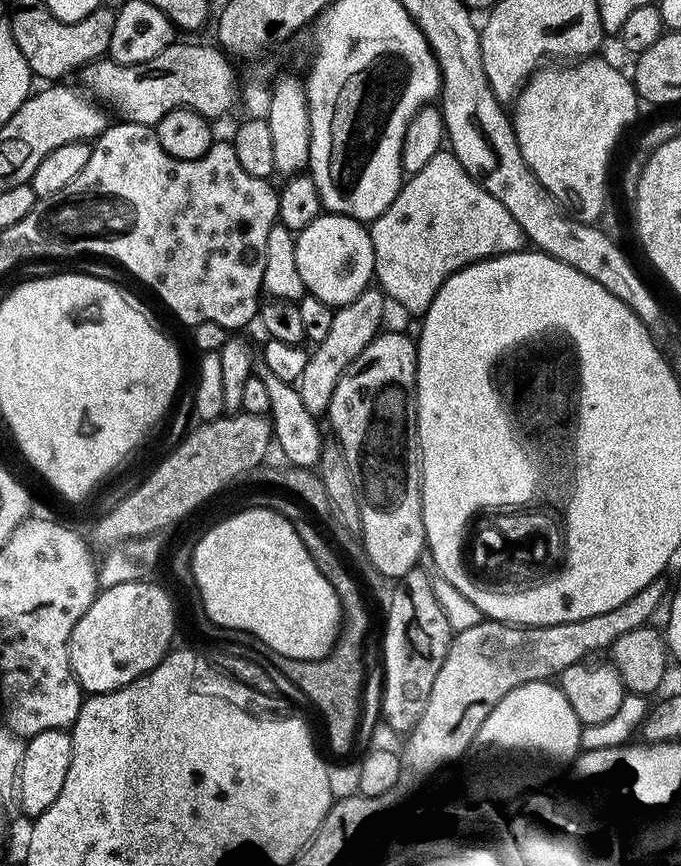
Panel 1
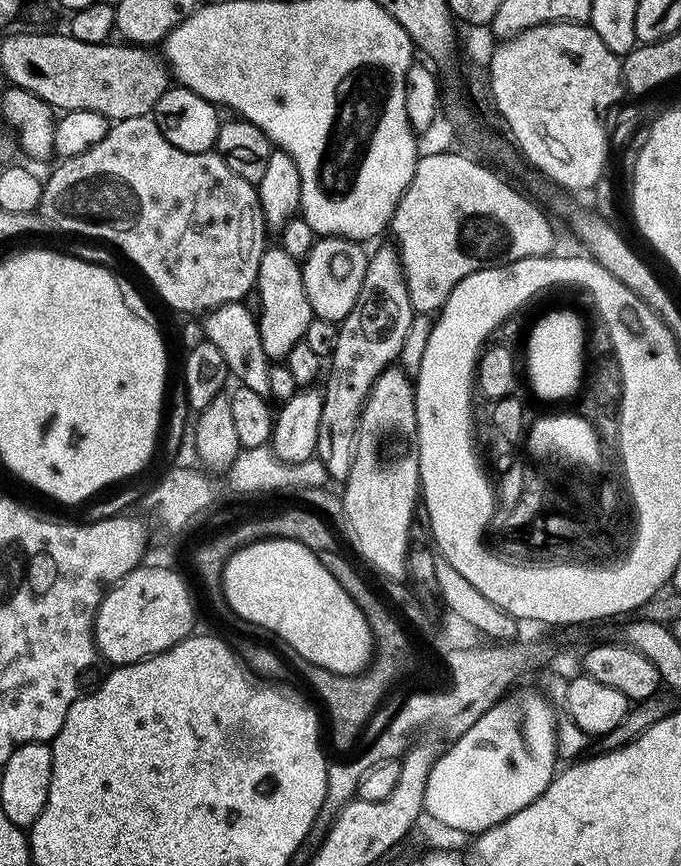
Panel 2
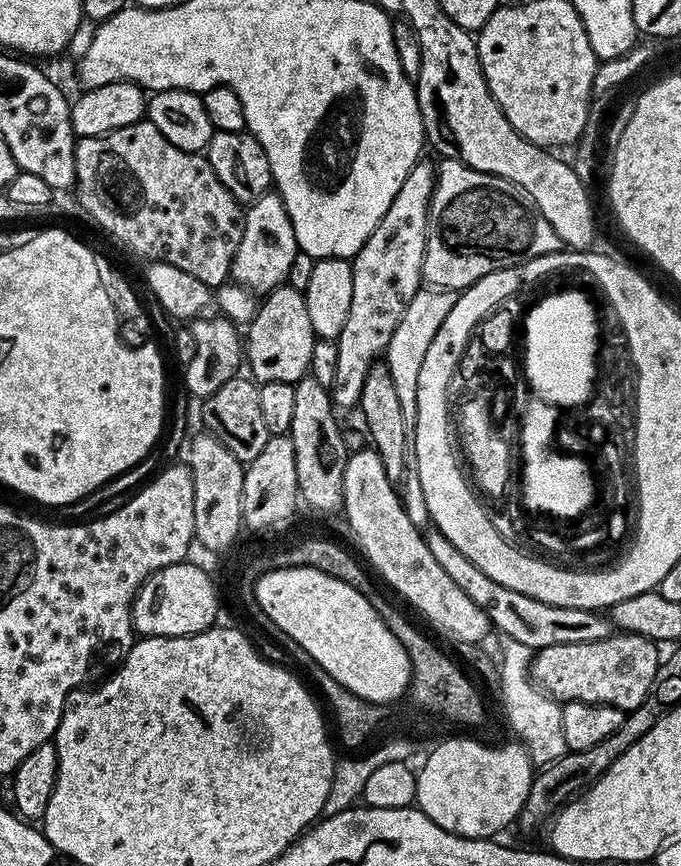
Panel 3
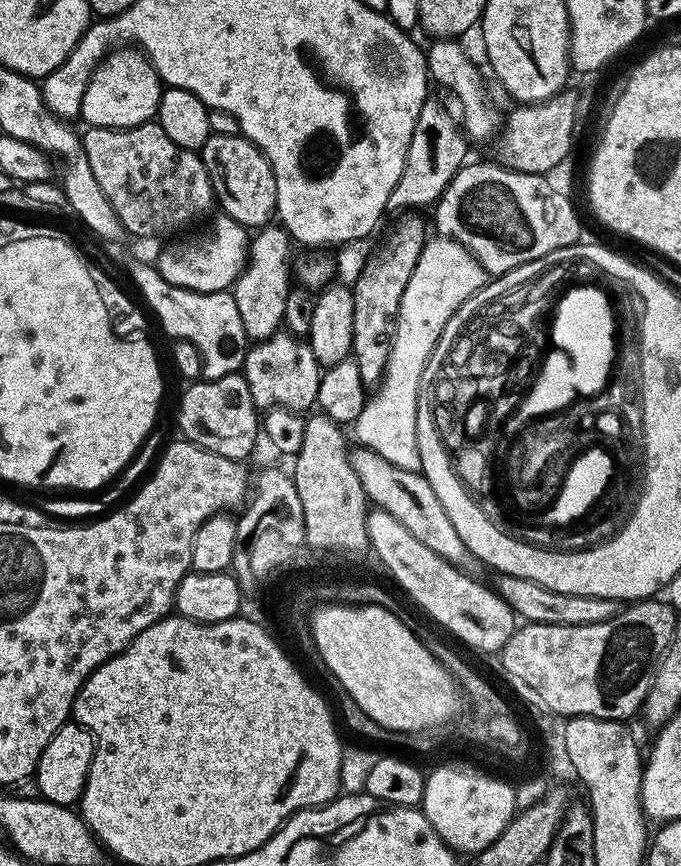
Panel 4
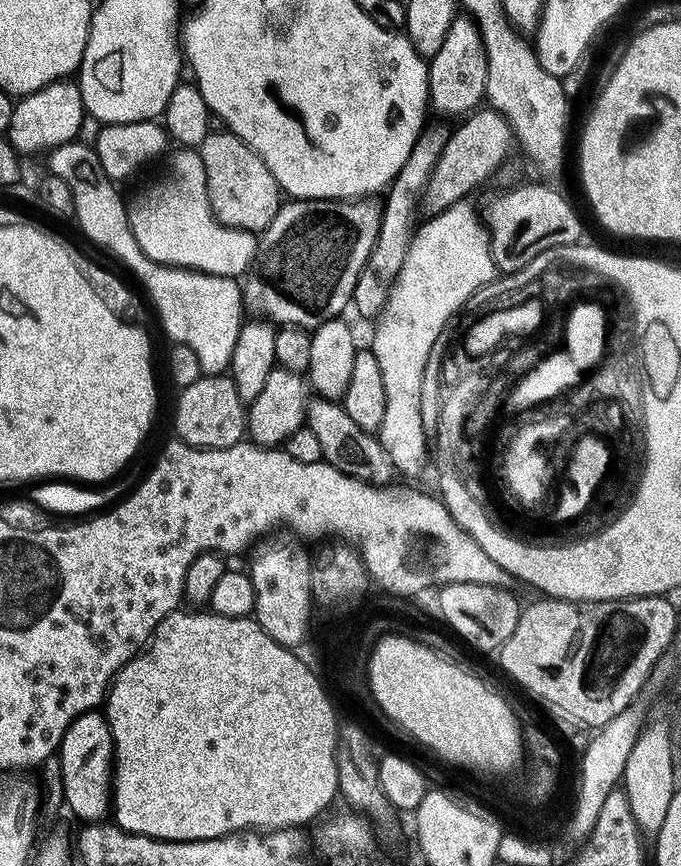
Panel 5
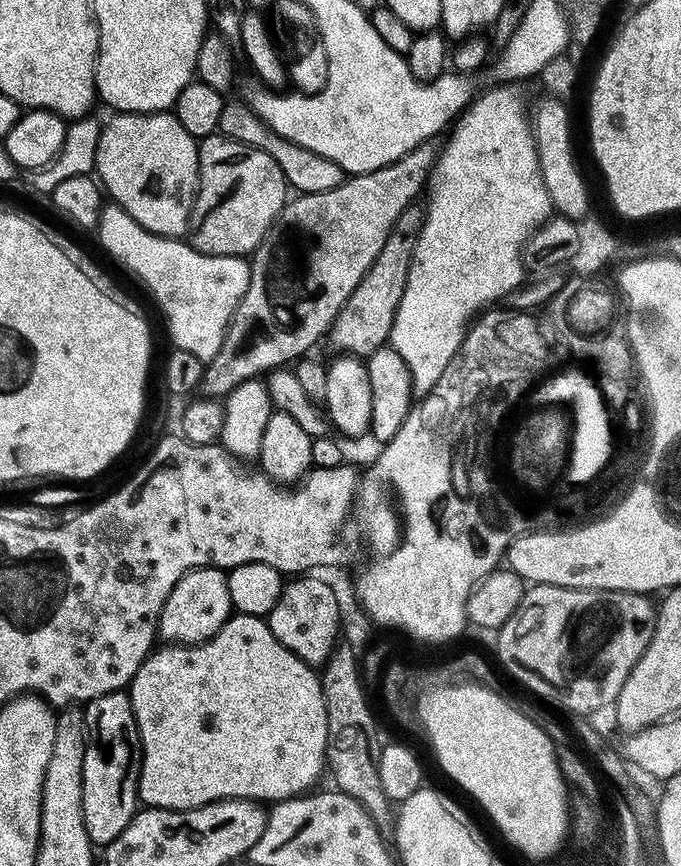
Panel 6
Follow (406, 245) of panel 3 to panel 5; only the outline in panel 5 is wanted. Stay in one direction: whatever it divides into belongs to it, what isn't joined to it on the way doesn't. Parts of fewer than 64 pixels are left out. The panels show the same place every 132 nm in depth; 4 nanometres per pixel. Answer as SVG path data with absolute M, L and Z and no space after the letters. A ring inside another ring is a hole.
M457 15L446 34L446 42L442 42L442 50L430 57L427 66L428 98L431 111L436 111L433 113L444 118L460 118L471 113L485 99L484 91L488 77L486 50L480 37L480 27L471 15Z

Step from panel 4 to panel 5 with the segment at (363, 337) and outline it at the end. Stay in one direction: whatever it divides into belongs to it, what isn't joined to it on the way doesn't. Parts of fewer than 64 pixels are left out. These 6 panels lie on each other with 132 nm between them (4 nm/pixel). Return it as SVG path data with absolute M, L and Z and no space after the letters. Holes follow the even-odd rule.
M442 118L432 119L429 119L421 128L419 137L415 140L414 150L410 152L402 170L399 171L387 189L386 197L388 196L388 198L383 203L377 240L369 260L359 275L352 299L354 309L356 308L357 312L364 318L375 319L383 311L388 292L402 268L406 250L409 249L409 244L415 235L420 197L426 184L428 184L444 146L450 138L451 125L448 126L449 123Z

